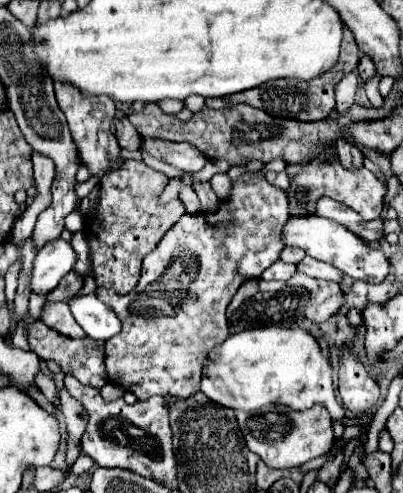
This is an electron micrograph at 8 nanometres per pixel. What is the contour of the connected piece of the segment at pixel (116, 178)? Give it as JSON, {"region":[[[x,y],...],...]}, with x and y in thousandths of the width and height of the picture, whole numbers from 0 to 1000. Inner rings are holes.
{"region":[[[310,327],[295,347],[266,351],[251,363],[251,396],[241,424],[211,440],[206,477],[221,493],[221,521],[236,538],[241,574],[261,586],[285,586],[295,598],[315,598],[340,578],[350,554],[350,529],[380,509],[385,493],[424,465],[459,432],[449,404],[395,412],[395,396],[414,375],[414,359],[355,327]]]}

